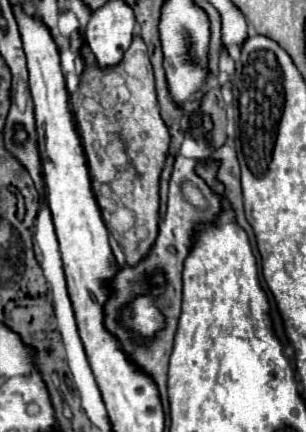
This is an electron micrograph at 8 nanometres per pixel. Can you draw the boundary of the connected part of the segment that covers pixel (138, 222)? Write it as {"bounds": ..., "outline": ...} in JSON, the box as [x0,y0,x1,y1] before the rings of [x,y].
{"bounds":[77,36,169,266],"outline":[[[133,36],[133,42],[129,50],[125,52],[123,60],[117,66],[109,66],[109,68],[99,66],[87,42],[83,42],[83,46],[79,48],[79,54],[85,60],[85,68],[77,86],[77,92],[79,92],[77,124],[83,138],[83,148],[89,160],[93,192],[97,196],[107,228],[113,232],[119,248],[125,254],[125,262],[129,266],[137,266],[153,248],[157,232],[159,232],[159,176],[165,166],[165,158],[169,150],[169,132],[165,122],[159,116],[153,68],[147,56],[147,46],[141,40],[141,36]]]}

